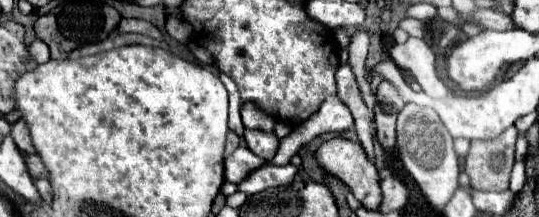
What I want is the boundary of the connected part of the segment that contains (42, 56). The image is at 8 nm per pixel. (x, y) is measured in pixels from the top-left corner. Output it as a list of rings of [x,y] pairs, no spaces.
[[[36,40],[28,50],[30,50],[30,54],[34,56],[34,60],[36,60],[38,64],[42,64],[42,62],[48,62],[48,60],[50,60],[50,50],[48,50],[46,42],[42,42],[42,40]]]

